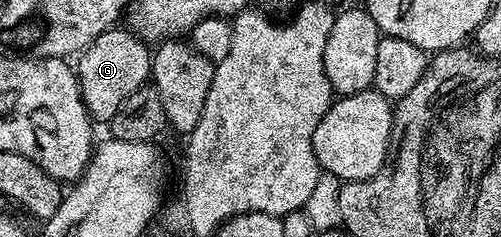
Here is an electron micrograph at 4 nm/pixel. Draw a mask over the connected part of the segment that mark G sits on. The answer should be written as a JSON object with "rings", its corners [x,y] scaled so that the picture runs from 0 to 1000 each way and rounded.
{"rings":[[[220,122],[190,156],[190,173],[160,219],[152,253],[156,266],[150,266],[162,418],[178,464],[178,498],[202,527],[216,523],[218,502],[230,494],[238,443],[246,443],[246,426],[253,426],[269,376],[291,363],[301,333],[299,203],[289,203],[295,194],[261,131],[234,127]]]}

